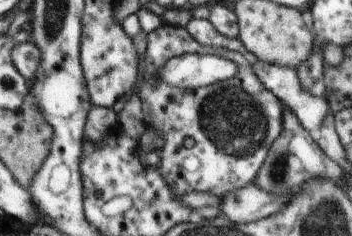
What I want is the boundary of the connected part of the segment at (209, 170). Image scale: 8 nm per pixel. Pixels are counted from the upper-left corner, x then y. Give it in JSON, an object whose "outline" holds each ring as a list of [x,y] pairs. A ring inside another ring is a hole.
{"outline":[[[163,24],[153,30],[147,40],[147,50],[143,56],[143,84],[139,90],[139,98],[143,104],[144,123],[147,127],[163,133],[166,141],[160,150],[161,160],[155,166],[167,186],[175,192],[175,196],[190,192],[208,192],[211,195],[225,195],[254,183],[267,154],[283,131],[283,108],[281,100],[263,86],[253,66],[240,54],[228,49],[214,48],[198,44],[187,32],[186,28]],[[181,54],[209,54],[229,58],[235,62],[238,72],[234,78],[225,82],[214,83],[195,89],[181,89],[169,86],[157,78],[163,64]]]}

